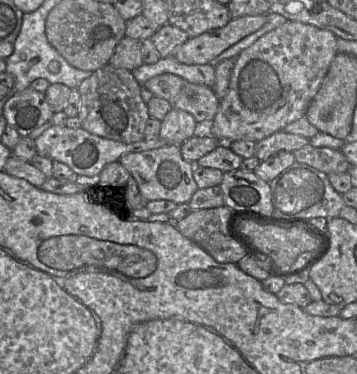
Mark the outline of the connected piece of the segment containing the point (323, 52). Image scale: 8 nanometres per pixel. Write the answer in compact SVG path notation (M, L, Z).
M288 20L264 34L237 56L211 135L228 147L232 141L258 142L304 117L338 53L334 33L310 24Z

